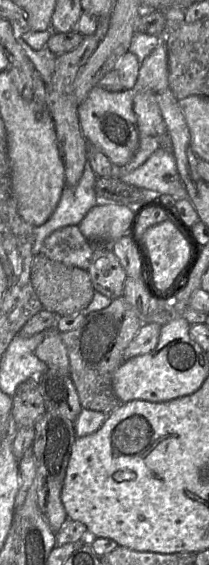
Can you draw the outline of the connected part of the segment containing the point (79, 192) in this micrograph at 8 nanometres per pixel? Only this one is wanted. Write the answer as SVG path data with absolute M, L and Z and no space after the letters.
M89 162L85 165L79 183L74 187L65 185L59 203L46 223L36 227L33 254L40 254L44 240L54 231L79 225L88 211L98 203L95 192L97 176Z

